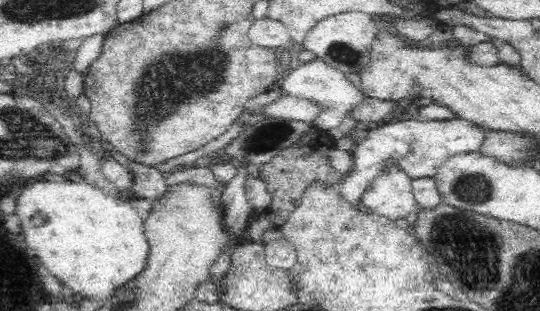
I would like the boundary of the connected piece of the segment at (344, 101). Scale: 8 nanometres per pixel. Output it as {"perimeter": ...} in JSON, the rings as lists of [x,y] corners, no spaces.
{"perimeter":[[[317,57],[310,63],[301,63],[294,70],[289,69],[280,87],[284,88],[291,96],[299,97],[302,100],[307,99],[309,102],[315,102],[323,108],[321,115],[317,116],[312,124],[319,127],[319,130],[329,131],[338,127],[354,106],[357,106],[361,101],[365,102],[363,93],[345,78],[342,71],[327,65]]]}

